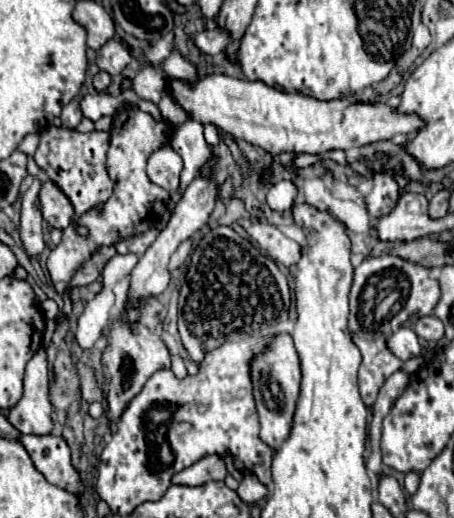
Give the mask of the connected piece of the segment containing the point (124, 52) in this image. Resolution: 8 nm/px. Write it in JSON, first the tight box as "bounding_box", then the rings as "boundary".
{"bounding_box":[97,40,131,74],"boundary":[[[109,40],[97,50],[97,66],[109,74],[119,74],[131,60],[129,50],[117,40]]]}

